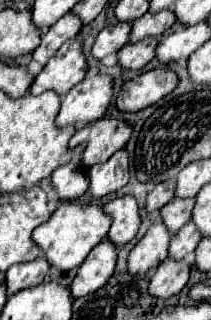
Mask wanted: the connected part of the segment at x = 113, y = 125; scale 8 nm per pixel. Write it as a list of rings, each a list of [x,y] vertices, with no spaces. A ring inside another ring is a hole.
[[[98,119],[80,127],[70,139],[70,147],[76,147],[86,141],[86,149],[80,157],[84,169],[108,161],[118,149],[122,149],[132,135],[132,125],[122,119]]]

